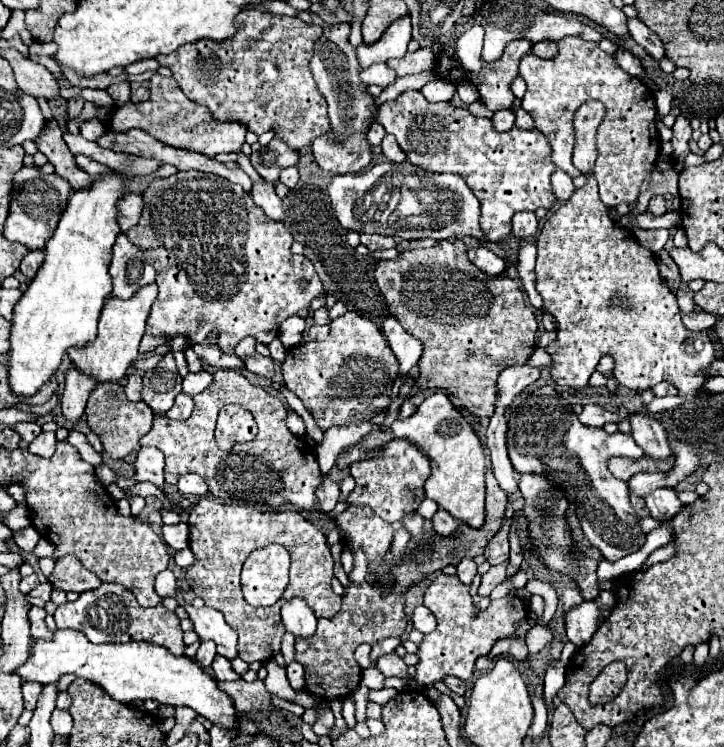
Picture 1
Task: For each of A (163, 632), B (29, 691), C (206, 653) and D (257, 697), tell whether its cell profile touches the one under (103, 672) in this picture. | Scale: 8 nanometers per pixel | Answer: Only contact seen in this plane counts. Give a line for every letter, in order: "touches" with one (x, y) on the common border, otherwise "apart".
A: touches (121, 642)
B: touches (34, 681)
C: touches (199, 664)
D: touches (227, 695)

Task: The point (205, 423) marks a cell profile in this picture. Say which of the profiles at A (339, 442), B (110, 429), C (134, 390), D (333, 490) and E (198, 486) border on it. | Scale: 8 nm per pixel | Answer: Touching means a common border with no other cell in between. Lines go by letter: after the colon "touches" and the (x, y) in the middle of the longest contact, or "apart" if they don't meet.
A: touches (316, 459)
B: touches (147, 431)
C: apart
D: touches (315, 493)
E: touches (198, 475)

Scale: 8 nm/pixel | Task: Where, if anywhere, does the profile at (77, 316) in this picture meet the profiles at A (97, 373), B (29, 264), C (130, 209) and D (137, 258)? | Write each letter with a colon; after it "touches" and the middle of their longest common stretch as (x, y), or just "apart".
A: touches (97, 330)
B: touches (40, 266)
C: touches (117, 212)
D: touches (110, 264)

